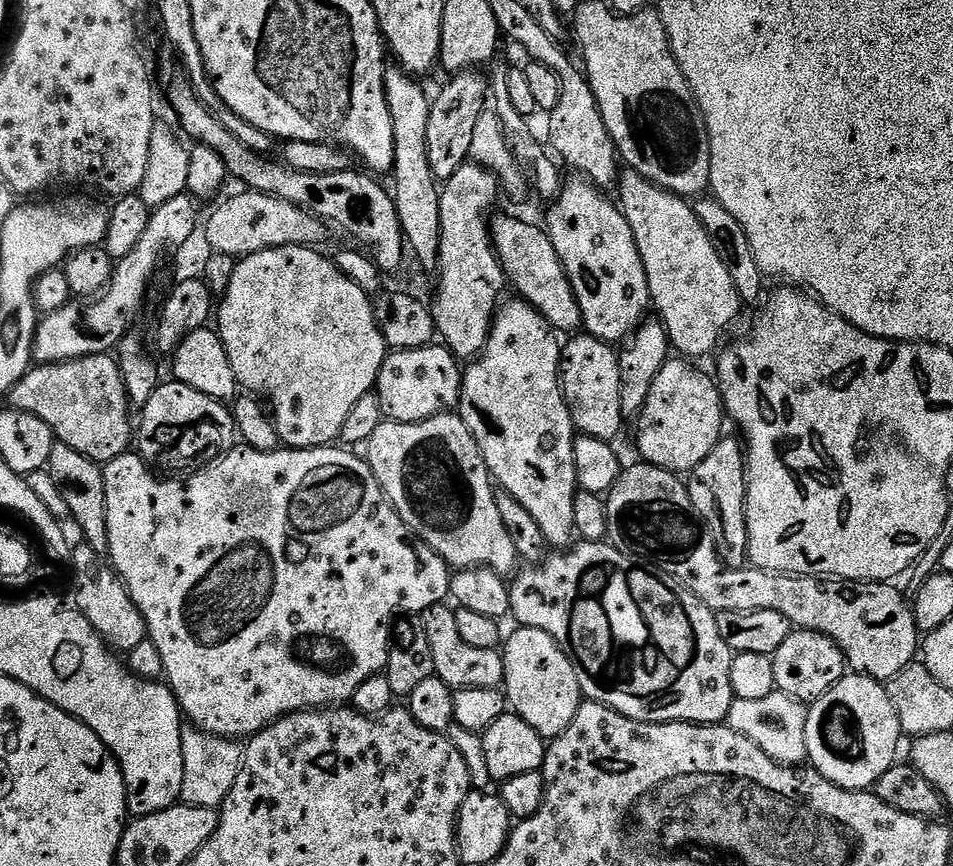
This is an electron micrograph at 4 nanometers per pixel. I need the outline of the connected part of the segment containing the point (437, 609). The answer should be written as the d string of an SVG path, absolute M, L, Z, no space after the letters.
M447 603L435 604L422 614L426 639L430 641L430 654L434 654L434 675L453 690L461 688L499 689L504 683L504 658L497 649L482 650L470 646L458 634L455 611Z

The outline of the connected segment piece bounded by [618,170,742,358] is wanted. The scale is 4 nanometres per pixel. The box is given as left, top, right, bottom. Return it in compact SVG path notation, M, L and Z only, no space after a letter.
M631 170L619 177L619 192L619 207L630 222L630 230L634 230L634 242L638 246L638 254L642 254L642 266L646 266L648 289L652 295L650 304L668 332L669 345L675 351L677 348L680 351L677 353L684 358L708 356L712 351L715 353L720 335L739 318L742 301L730 273L726 271L726 266L722 266L722 258L718 258L718 250L714 250L714 242L710 242L710 234L706 234L696 216L695 207L687 199L651 184Z

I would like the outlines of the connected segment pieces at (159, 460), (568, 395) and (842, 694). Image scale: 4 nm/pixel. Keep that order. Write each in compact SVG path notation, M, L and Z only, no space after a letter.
M161 383L142 406L141 412L144 413L140 420L138 416L134 448L140 459L153 469L165 468L168 474L184 474L211 465L224 453L231 452L237 443L238 433L236 419L232 417L227 403L210 398L185 384L171 383Z
M576 334L562 348L560 365L560 387L564 390L564 401L570 410L573 429L581 436L615 441L620 427L626 424L622 414L620 397L620 358L613 345L597 336Z
M846 674L826 694L811 701L806 718L807 763L822 773L830 782L851 792L875 789L876 783L890 766L897 763L896 751L900 748L902 733L898 722L898 710L890 702L887 687L873 676Z

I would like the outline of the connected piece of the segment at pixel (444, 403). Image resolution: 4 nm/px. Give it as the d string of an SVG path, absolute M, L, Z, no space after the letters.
M433 342L426 348L389 351L376 379L375 391L379 395L381 408L391 419L399 424L413 424L455 409L460 403L461 383L461 361L447 347Z

